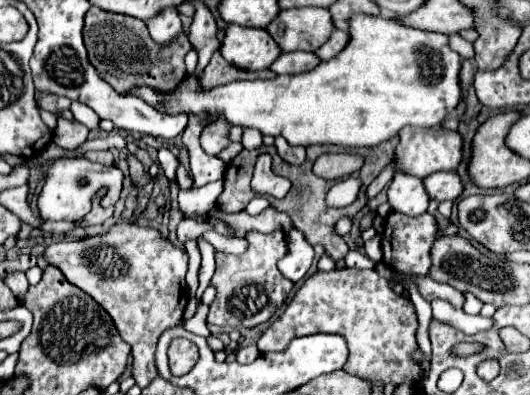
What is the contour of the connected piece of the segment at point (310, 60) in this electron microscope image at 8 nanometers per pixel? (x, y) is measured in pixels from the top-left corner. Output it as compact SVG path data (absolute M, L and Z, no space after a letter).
M294 51L294 53L282 53L276 63L272 63L272 71L282 75L296 75L296 73L306 73L312 71L320 63L320 57L316 53L306 53L306 51Z

